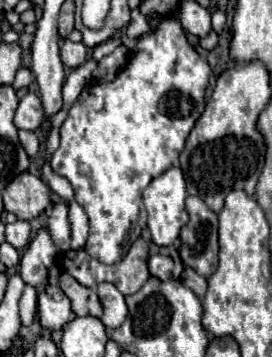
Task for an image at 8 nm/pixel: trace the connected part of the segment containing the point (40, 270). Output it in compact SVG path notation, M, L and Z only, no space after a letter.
M42 227L26 247L18 271L28 285L36 287L48 279L48 267L54 263L54 259L56 259L56 247L52 243L48 229Z

